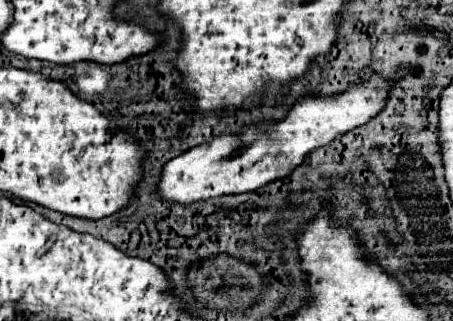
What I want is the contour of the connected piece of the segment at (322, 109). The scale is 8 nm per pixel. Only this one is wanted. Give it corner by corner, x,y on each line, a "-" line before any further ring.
375,76
365,84
347,88
339,96
301,98
291,112
273,126
247,128
243,136
223,134
207,144
195,146
163,166
157,182
157,196
161,202
171,204
193,204
221,194
251,192
275,178
287,176
303,158
319,146
329,144
335,136
345,134
367,120
371,120
387,100
389,82
387,78

